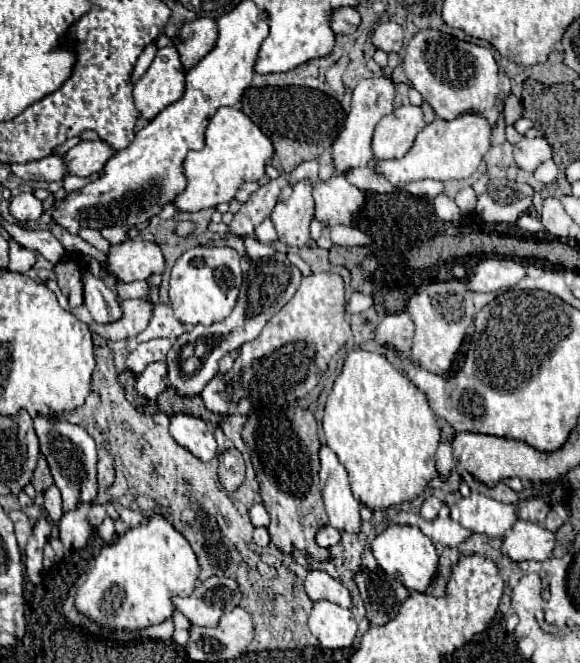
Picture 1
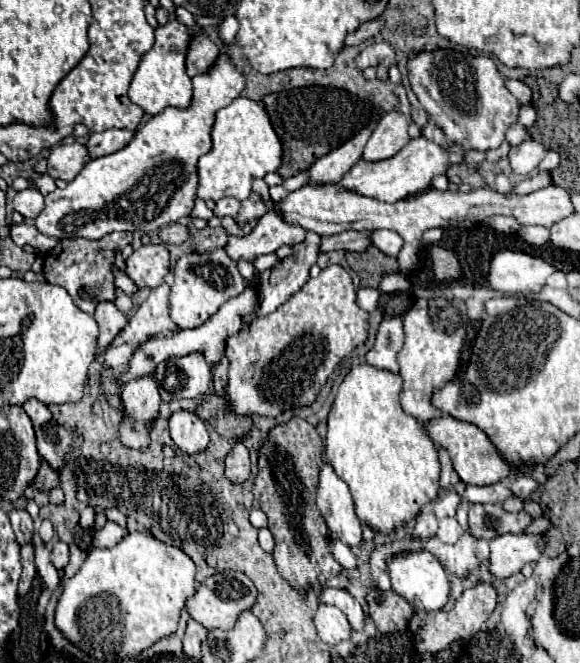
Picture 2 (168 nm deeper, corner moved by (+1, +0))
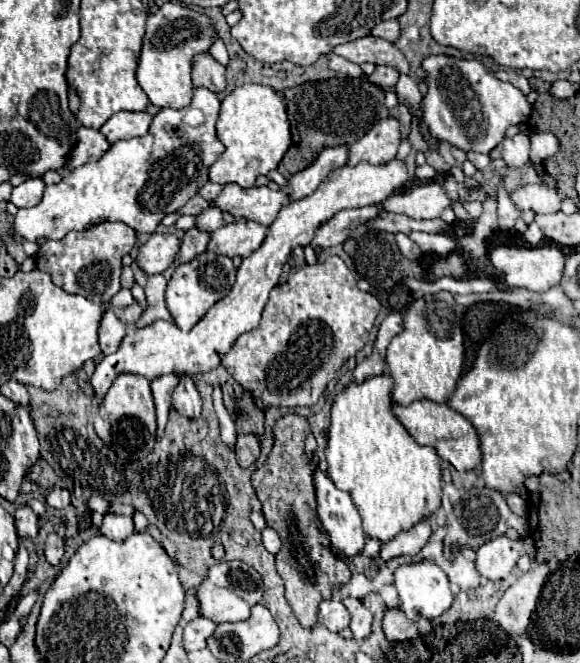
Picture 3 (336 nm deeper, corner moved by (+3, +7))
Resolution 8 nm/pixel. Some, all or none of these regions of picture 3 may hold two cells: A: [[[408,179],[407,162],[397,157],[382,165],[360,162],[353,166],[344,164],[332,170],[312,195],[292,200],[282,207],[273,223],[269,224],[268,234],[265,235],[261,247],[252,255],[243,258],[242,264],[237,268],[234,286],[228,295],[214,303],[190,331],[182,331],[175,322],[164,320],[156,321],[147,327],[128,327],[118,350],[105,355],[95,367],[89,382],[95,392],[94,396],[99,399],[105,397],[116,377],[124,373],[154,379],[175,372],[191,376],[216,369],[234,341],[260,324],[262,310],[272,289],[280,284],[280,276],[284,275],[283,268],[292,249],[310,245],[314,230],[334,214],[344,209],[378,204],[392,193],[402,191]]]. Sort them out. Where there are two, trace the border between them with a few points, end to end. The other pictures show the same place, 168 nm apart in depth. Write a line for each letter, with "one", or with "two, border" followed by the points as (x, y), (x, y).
A: one

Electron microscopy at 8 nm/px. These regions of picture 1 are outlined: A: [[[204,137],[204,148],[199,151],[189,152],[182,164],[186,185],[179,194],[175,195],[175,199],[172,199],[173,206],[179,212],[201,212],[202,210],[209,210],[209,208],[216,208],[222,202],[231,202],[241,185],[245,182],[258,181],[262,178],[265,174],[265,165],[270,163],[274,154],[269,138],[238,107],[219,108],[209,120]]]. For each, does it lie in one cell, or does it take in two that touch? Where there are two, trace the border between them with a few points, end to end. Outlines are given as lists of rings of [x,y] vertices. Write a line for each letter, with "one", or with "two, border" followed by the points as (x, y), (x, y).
A: one

